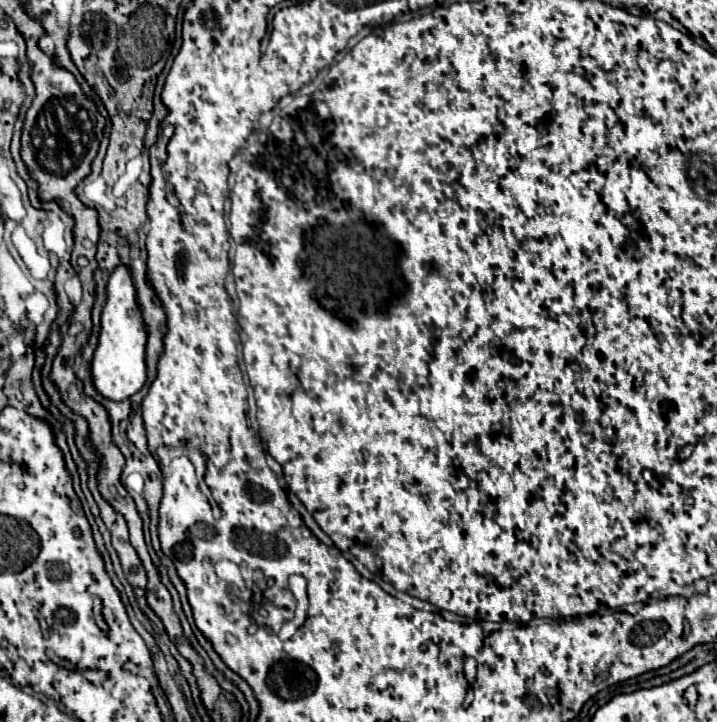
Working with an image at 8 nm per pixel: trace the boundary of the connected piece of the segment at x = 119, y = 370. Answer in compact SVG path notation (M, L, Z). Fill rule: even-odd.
M116 268L112 272L106 286L106 304L100 316L100 334L98 344L90 364L92 384L108 400L120 402L134 396L146 380L146 364L144 364L144 344L146 332L140 316L140 308L136 304L136 290L132 278L128 276L128 268Z

